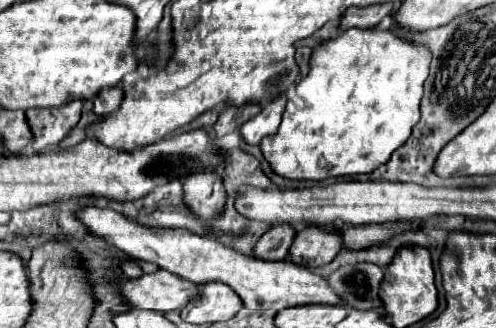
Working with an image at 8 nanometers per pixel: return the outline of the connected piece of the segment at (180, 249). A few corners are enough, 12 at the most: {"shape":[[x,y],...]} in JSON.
{"shape":[[76,212],[130,258],[228,284],[250,310],[338,304],[326,278],[184,228]]}

